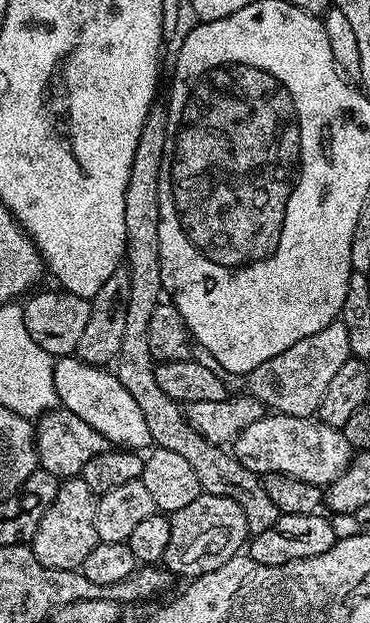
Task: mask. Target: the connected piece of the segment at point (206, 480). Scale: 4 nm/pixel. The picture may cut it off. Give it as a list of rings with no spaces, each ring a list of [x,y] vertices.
[[[155,101],[147,113],[147,121],[143,121],[143,133],[139,133],[139,145],[131,161],[131,177],[127,177],[127,193],[123,201],[124,262],[131,277],[131,298],[127,300],[127,322],[123,328],[123,345],[119,345],[115,360],[115,374],[123,389],[135,397],[135,405],[139,405],[139,410],[143,412],[150,440],[156,446],[171,449],[171,453],[180,453],[191,464],[191,469],[195,469],[195,477],[199,477],[204,494],[231,497],[231,501],[243,509],[243,517],[247,517],[250,536],[255,536],[263,533],[263,529],[271,529],[271,525],[275,525],[277,518],[282,515],[275,501],[271,501],[271,496],[267,494],[264,478],[247,469],[247,465],[239,465],[232,450],[195,433],[187,421],[182,404],[176,403],[167,397],[167,393],[163,393],[163,389],[159,389],[159,381],[155,381],[153,372],[155,360],[147,329],[151,329],[151,317],[163,299],[159,265],[159,173],[167,145],[168,120],[168,106],[164,102]]]

